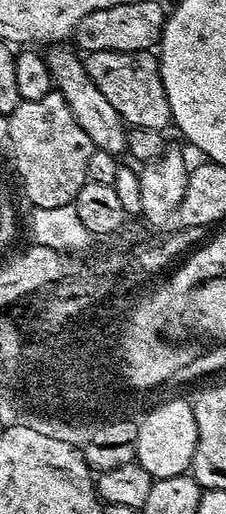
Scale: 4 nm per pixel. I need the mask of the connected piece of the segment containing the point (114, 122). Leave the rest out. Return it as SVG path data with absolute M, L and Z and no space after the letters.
M52 46L46 52L55 91L60 92L62 98L66 98L70 110L74 110L74 118L78 118L78 126L82 126L82 130L86 130L91 138L93 149L101 148L111 156L119 157L120 151L123 153L128 147L128 128L124 119L118 114L118 110L114 110L114 106L110 106L106 94L102 94L102 90L94 86L94 78L90 78L81 53L71 47L64 47L68 46Z

